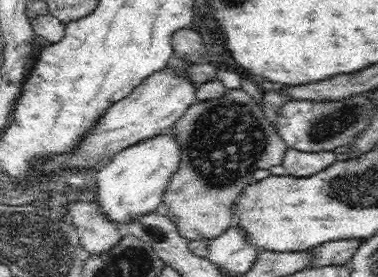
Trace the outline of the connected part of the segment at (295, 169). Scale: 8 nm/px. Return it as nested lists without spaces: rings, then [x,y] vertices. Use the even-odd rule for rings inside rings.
[[[289,148],[283,157],[282,167],[285,168],[286,174],[293,177],[310,177],[333,165],[336,157],[334,151],[305,153]]]

